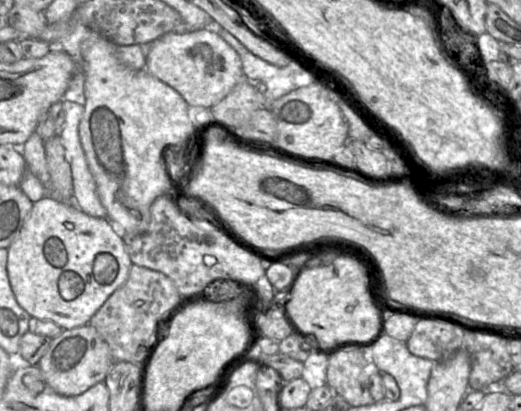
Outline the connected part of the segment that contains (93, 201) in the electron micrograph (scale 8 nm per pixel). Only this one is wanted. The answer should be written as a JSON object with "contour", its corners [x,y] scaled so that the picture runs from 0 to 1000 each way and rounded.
{"contour":[[[123,241],[121,265],[125,302],[115,336],[127,389],[136,404],[142,496],[171,526],[205,530],[205,513],[190,484],[186,453],[154,345],[150,311],[161,258]]]}

